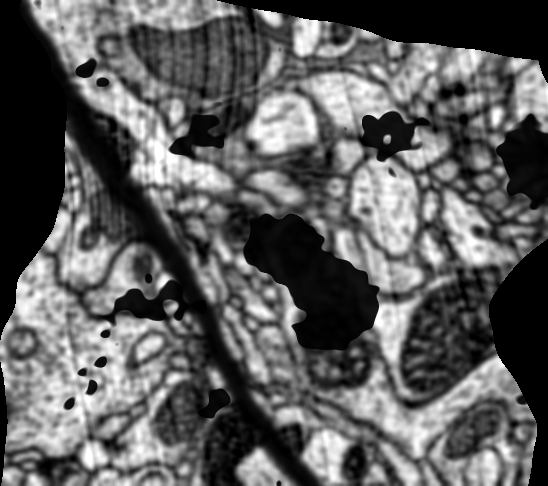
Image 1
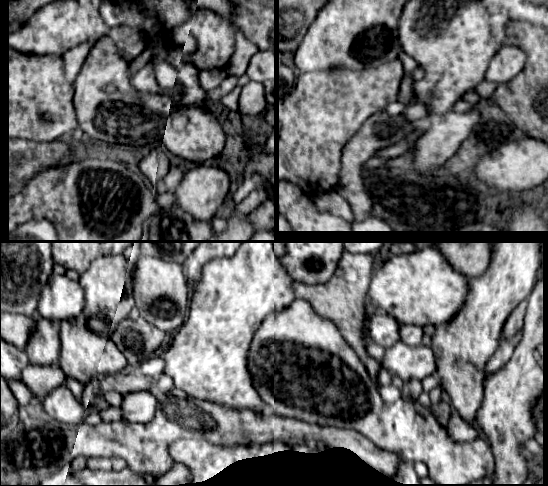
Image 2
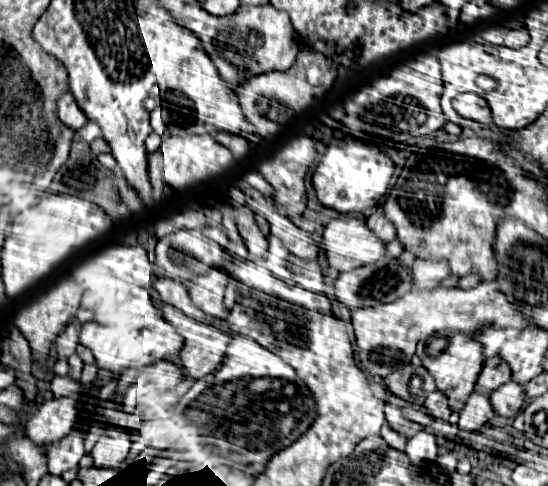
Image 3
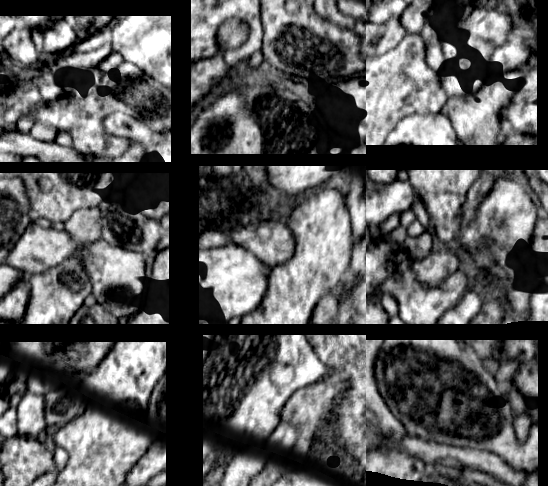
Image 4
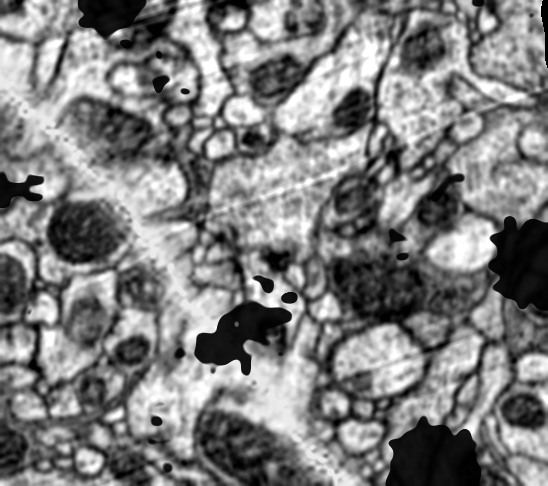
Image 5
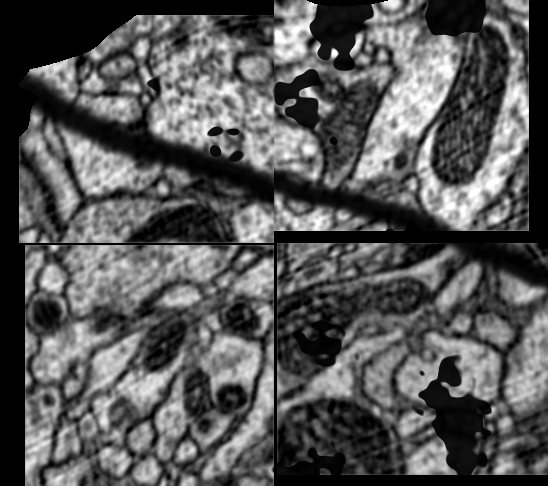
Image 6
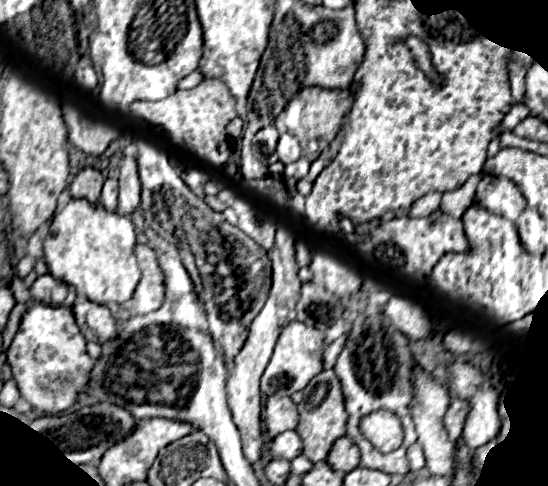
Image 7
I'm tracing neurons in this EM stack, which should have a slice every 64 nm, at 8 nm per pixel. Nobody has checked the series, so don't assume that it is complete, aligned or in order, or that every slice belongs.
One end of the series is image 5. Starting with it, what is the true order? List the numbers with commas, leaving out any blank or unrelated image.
5, 2, 4, 3, 1, 6, 7

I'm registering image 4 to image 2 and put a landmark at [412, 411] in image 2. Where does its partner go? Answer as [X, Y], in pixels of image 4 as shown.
[384, 250]

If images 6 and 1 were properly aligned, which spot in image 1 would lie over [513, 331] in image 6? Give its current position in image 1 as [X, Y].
[348, 147]

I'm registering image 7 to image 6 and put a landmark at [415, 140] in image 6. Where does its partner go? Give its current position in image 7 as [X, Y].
[205, 46]

